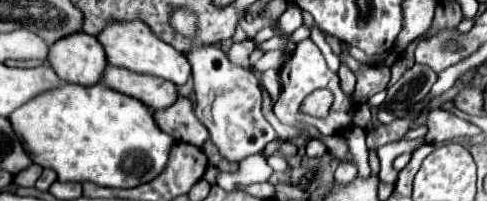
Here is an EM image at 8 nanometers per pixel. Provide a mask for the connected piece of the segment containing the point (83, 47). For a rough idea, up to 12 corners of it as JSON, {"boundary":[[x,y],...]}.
{"boundary":[[66,35],[48,47],[64,83],[94,85],[106,63],[98,39]]}

